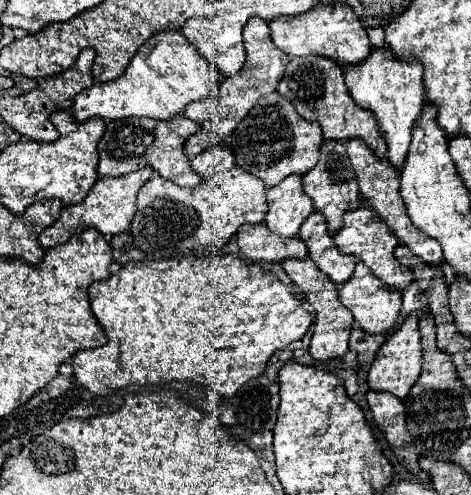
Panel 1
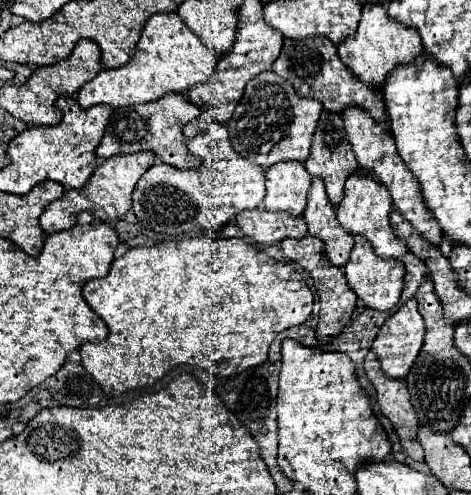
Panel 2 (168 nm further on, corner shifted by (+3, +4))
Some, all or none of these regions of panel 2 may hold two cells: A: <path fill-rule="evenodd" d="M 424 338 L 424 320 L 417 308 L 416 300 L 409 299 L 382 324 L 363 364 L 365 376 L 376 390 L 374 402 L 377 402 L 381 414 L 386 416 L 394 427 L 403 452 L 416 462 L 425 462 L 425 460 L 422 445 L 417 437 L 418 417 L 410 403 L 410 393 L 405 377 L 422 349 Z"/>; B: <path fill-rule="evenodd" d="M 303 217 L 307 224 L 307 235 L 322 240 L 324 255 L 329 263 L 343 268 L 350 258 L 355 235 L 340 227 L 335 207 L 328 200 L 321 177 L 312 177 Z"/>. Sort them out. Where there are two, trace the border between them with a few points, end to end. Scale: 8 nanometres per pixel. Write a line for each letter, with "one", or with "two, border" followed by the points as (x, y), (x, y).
A: two, border (371, 350), (381, 370), (386, 375), (394, 379), (404, 379)
B: one

